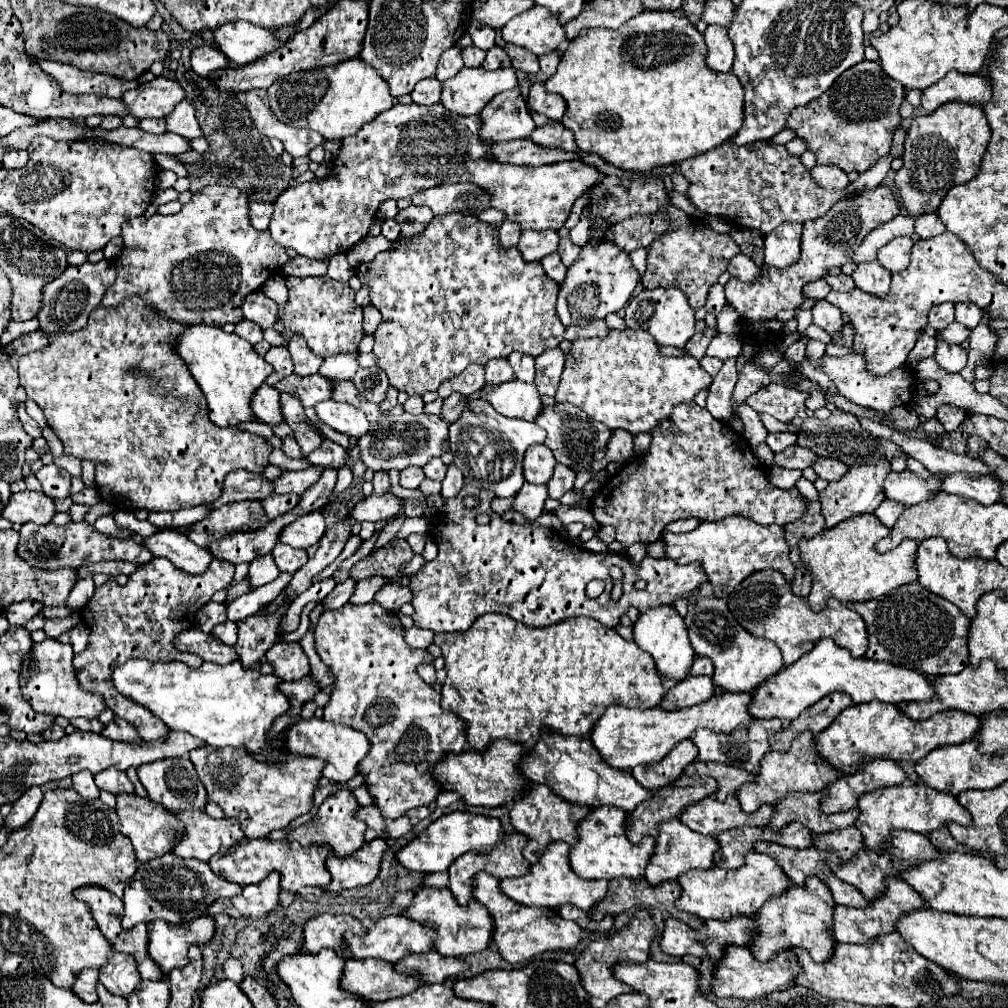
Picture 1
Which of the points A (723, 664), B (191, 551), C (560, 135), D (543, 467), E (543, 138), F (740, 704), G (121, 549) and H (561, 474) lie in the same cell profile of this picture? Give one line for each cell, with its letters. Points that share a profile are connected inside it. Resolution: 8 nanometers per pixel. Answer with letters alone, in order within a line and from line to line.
A
B
C E
D
F
G
H

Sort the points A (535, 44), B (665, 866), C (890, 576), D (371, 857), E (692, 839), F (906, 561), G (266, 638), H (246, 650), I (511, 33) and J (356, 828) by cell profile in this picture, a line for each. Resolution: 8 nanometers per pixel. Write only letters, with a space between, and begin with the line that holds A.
A I
B E
C F
D
G H
J

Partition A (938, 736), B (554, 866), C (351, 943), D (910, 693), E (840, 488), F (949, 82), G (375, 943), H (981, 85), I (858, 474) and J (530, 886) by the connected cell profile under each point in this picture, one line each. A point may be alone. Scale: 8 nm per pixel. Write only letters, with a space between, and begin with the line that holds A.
A
B J
C G
D
E I
F H

